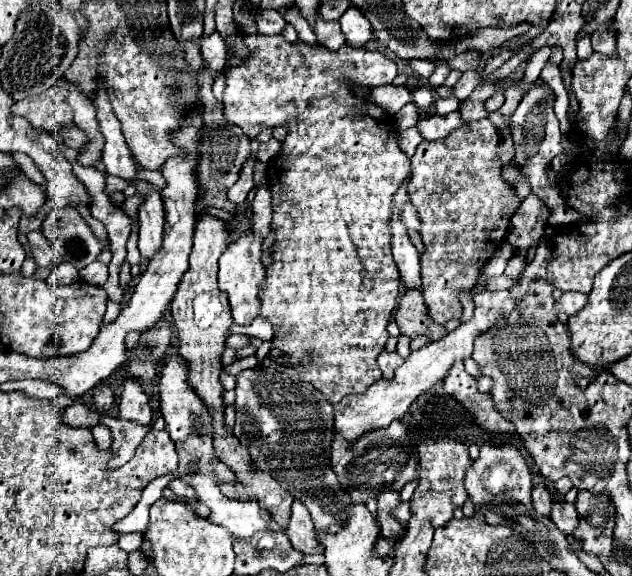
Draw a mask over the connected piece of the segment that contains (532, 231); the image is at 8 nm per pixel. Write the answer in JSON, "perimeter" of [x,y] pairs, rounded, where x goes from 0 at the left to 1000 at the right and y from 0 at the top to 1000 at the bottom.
{"perimeter":[[[839,337],[820,361],[816,375],[810,378],[810,410],[804,410],[804,420],[816,431],[816,441],[807,448],[797,476],[801,479],[820,479],[829,462],[829,444],[835,427],[851,417],[861,403],[861,392],[870,378],[873,365],[845,337]]]}

